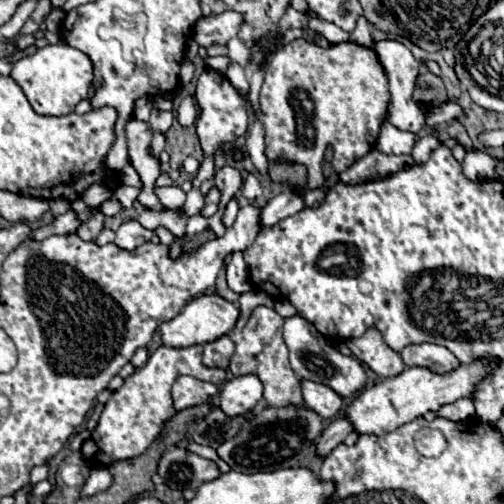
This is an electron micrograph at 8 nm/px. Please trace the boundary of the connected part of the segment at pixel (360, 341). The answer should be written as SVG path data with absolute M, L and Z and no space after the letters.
M368 328L360 338L350 338L344 344L360 362L368 364L382 378L398 376L404 370L400 354L384 342L384 336L378 328Z

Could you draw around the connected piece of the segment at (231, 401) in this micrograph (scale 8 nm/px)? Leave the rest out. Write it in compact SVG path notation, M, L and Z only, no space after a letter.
M248 374L244 378L228 380L220 390L220 410L228 418L244 416L262 398L262 384L256 376Z

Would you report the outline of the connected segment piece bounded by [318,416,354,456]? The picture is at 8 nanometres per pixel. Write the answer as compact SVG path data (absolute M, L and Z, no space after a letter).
M340 416L338 420L334 420L324 432L322 432L322 438L318 442L318 454L320 456L326 456L328 452L332 452L332 448L336 448L338 444L344 442L344 438L352 432L352 422L344 416Z

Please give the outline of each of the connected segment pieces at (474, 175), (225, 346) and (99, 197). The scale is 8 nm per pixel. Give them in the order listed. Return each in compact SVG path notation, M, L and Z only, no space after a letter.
M466 152L466 160L462 162L462 174L474 182L494 178L494 160L486 152Z
M222 336L214 342L204 344L204 354L202 354L202 364L208 368L228 368L230 358L234 354L234 342L230 336Z
M92 186L92 190L86 190L86 194L84 194L86 204L88 204L90 208L94 208L94 210L96 210L106 198L108 198L106 186Z

